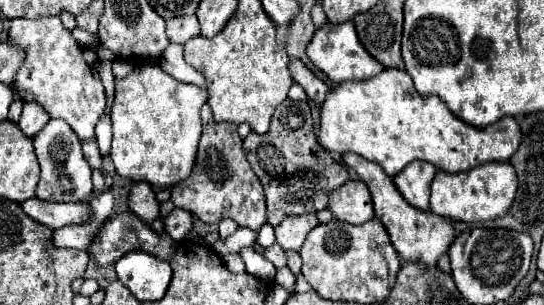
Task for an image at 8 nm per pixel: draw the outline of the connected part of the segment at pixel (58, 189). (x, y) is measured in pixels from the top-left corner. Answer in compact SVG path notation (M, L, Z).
M51 119L43 131L33 139L35 155L41 165L41 179L37 185L37 197L43 201L57 201L57 203L71 203L71 201L83 201L93 191L91 183L91 167L83 159L81 153L81 141L77 135L63 123L61 119Z

